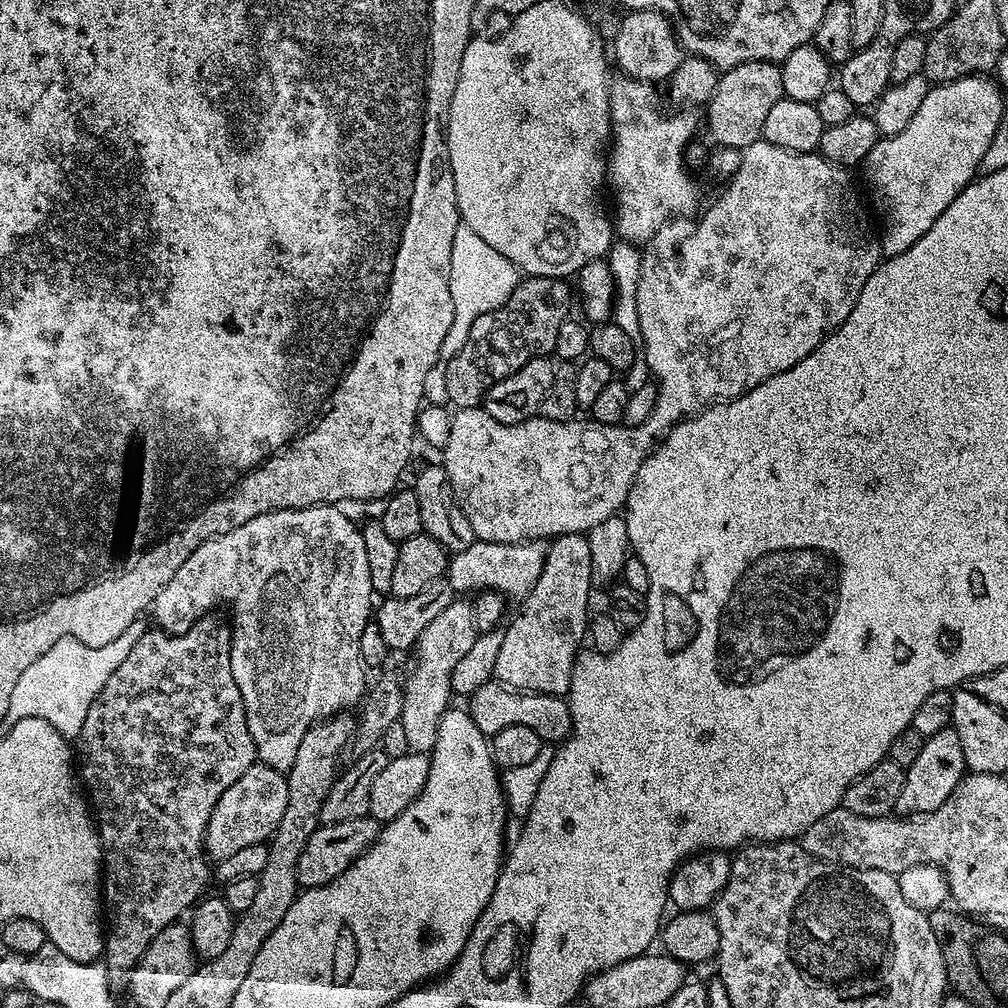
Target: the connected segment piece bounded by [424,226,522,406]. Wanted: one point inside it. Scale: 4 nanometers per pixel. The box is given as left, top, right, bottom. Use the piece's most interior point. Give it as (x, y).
(481, 280)

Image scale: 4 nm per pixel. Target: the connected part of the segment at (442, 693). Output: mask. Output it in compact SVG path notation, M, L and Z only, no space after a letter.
M464 598L453 599L452 604L446 606L446 610L442 610L442 614L438 614L438 618L426 626L426 630L422 630L414 649L416 665L412 673L402 680L404 697L399 722L406 732L406 742L411 751L431 753L438 738L438 722L450 707L448 699L454 696L451 686L454 666L469 653L477 637L474 610Z

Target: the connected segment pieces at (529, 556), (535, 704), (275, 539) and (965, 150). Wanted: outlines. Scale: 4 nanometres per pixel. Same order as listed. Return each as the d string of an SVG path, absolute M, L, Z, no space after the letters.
M479 540L471 544L473 548L500 548L500 552L492 552L492 564L500 564L500 572L496 572L496 568L492 568L492 572L488 572L488 564L480 564L480 568L464 568L464 560L472 560L472 556L464 556L462 551L455 553L449 559L449 567L446 578L451 582L453 591L458 594L468 594L464 592L477 591L496 591L505 595L507 599L516 599L516 602L522 602L529 596L534 588L534 583L541 576L541 570L544 568L545 558L548 556L548 544L545 540L526 540L522 543L487 543L485 540Z
M493 678L474 690L466 702L467 711L472 713L478 730L482 730L482 734L489 738L498 734L498 730L506 730L506 726L530 726L530 730L534 730L534 734L538 734L545 742L563 742L572 735L572 715L567 699L563 696L521 692L507 688L505 684Z
M317 504L315 508L283 508L277 512L258 514L258 518L250 518L242 526L230 530L221 536L210 538L182 562L182 566L162 586L154 605L156 620L161 629L177 636L186 630L190 630L201 618L213 611L215 604L229 604L232 608L240 608L240 624L232 624L232 673L234 682L238 682L238 690L242 694L242 702L246 710L246 726L250 726L250 734L254 738L256 758L259 763L268 764L274 770L287 773L288 767L294 762L294 754L298 754L298 746L310 730L319 720L327 720L330 716L343 713L351 704L357 705L366 692L364 684L364 672L366 665L360 656L360 643L362 642L362 630L370 623L374 616L374 591L371 586L369 559L366 556L366 544L358 524L355 524L344 512L339 512L339 507L330 504Z
M984 74L963 76L949 84L929 87L926 98L922 98L922 106L918 106L914 118L910 118L906 130L877 139L862 171L872 187L872 200L884 219L884 233L881 231L878 239L880 251L885 257L897 256L910 250L910 246L914 246L914 242L918 242L918 238L922 238L922 234L934 226L942 210L946 210L946 206L958 198L966 185L977 179L982 158L986 150L990 150L990 142L1006 110L1003 95L1005 93L995 79Z

